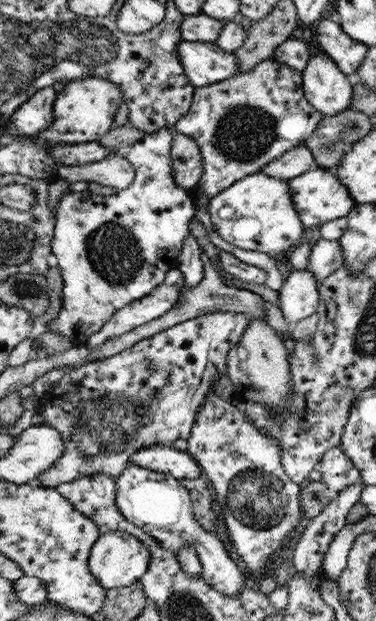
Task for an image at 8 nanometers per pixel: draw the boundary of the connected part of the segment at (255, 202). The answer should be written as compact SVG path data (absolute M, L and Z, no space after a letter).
M257 172L236 181L209 200L208 211L213 227L223 240L245 251L284 256L300 245L305 227L293 204L289 180Z

